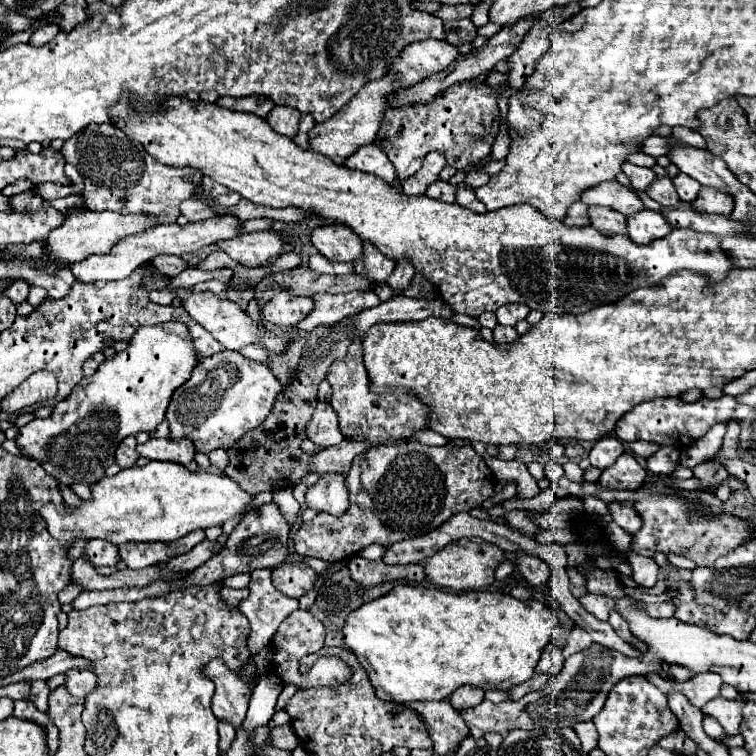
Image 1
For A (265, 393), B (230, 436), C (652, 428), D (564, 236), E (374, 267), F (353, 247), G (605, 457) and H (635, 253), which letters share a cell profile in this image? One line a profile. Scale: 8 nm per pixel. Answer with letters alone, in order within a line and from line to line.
A B
C
D H
E
F
G

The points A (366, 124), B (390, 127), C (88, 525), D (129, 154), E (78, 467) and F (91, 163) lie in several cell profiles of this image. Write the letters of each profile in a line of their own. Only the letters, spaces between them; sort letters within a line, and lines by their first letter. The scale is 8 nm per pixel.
A
B
C
D F
E

